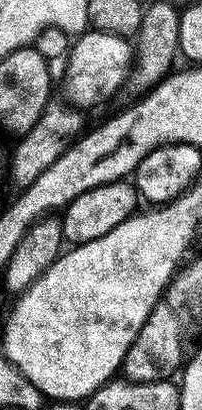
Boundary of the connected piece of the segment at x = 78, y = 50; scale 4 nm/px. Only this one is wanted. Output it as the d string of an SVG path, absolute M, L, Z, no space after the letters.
M88 29L74 39L66 59L67 65L67 94L72 103L88 108L94 102L103 102L111 98L123 82L128 81L133 69L133 46L128 39L120 34L106 34L100 30Z

